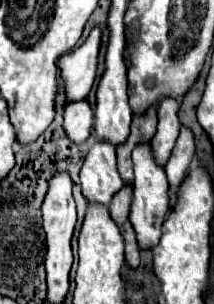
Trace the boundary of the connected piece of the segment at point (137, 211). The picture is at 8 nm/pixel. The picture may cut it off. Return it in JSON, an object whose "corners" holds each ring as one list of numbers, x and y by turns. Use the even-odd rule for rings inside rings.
{"corners":[[150,143,138,145,132,153,132,161,134,161,134,201,130,209,130,223,134,225,138,245,144,249,150,249,160,241,162,223,164,223,166,213,170,211,170,185,168,185,164,167,156,165,156,159,152,157]]}

